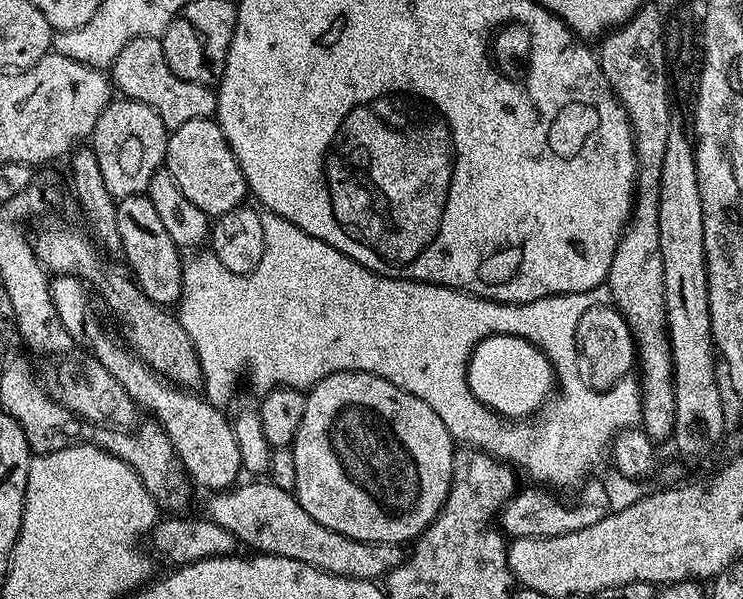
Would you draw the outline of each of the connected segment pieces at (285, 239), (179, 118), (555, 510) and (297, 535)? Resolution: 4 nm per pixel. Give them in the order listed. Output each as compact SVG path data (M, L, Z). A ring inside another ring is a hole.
M267 210L260 212L260 218L265 249L252 272L231 273L211 250L197 251L193 255L197 256L183 265L178 317L201 362L203 395L213 404L220 406L223 400L231 398L236 375L244 367L248 367L248 376L259 390L278 387L308 390L335 372L372 372L414 394L414 398L422 398L422 402L442 418L453 441L479 448L509 466L524 468L525 474L532 479L529 481L552 490L575 489L583 485L589 475L587 472L599 462L603 452L605 455L613 437L635 429L641 423L640 381L635 375L625 376L610 389L589 391L580 400L582 385L572 361L573 324L584 311L609 299L607 287L565 296L547 296L529 304L499 304L496 300L471 296L458 288L377 276L324 240L306 234L306 230L294 226L292 220ZM488 336L521 336L535 348L541 348L545 358L552 363L558 395L549 399L531 418L517 422L499 416L472 396L468 385L468 360L472 357L472 349Z
M143 36L126 42L126 46L122 46L118 58L110 65L110 80L121 97L137 100L155 108L158 118L162 118L162 122L169 130L182 126L182 122L206 120L216 115L216 92L209 85L178 78L178 74L174 74L174 70L170 70L170 66L166 62L164 42L158 36Z
M609 470L605 476L600 476L597 480L591 480L589 479L579 489L579 492L581 491L580 497L573 504L568 505L564 505L556 497L559 495L553 494L540 486L528 486L532 488L526 489L525 492L523 490L517 491L512 499L500 509L498 517L499 527L502 529L505 537L508 538L550 538L551 536L570 534L574 530L586 530L586 526L594 526L594 522L602 522L602 518L606 518L610 514L618 514L618 510L626 510L626 506L638 502L646 494L646 488L643 488L645 485L641 481L626 478L615 470Z
M271 482L248 483L252 484L241 483L225 491L211 493L204 508L208 511L205 512L207 519L230 530L230 534L234 534L237 541L243 547L245 544L248 547L245 549L253 553L294 558L306 566L314 566L335 576L373 582L387 577L388 573L406 559L405 549L401 545L346 538L346 534L338 534L322 526L322 522L314 522L314 518L310 518L310 514L302 510L293 493L282 490Z

